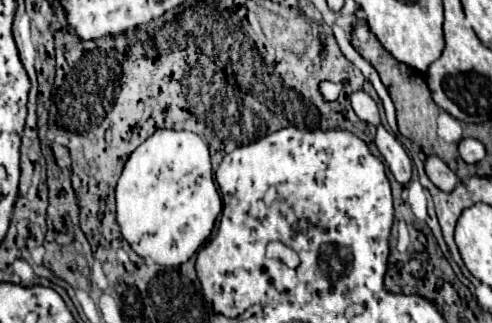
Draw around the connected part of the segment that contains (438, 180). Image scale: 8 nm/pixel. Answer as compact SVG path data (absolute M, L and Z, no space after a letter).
M428 156L424 162L428 178L444 192L452 192L456 186L456 174L438 158L438 156Z

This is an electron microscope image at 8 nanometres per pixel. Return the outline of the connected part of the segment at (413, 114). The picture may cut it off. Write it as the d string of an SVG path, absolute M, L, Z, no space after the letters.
M358 18L356 28L354 28L354 32L352 32L352 46L354 46L356 50L360 50L360 54L362 54L366 60L370 60L370 58L368 58L370 54L374 54L374 52L378 54L378 56L372 56L370 64L378 70L378 74L380 74L380 78L382 78L382 84L388 88L390 98L392 98L392 102L394 102L394 106L396 106L398 130L400 130L402 136L410 138L414 144L418 144L418 146L424 150L426 142L436 134L436 118L438 118L438 114L440 114L440 108L432 102L432 96L430 96L428 88L424 86L424 78L422 78L422 74L420 74L418 70L412 70L410 66L398 62L388 50L378 50L378 48L382 48L382 46L376 42L376 38L374 38L372 34L368 34L368 38L364 38L364 40L358 38L358 28L362 28L364 24L366 24L366 20Z

